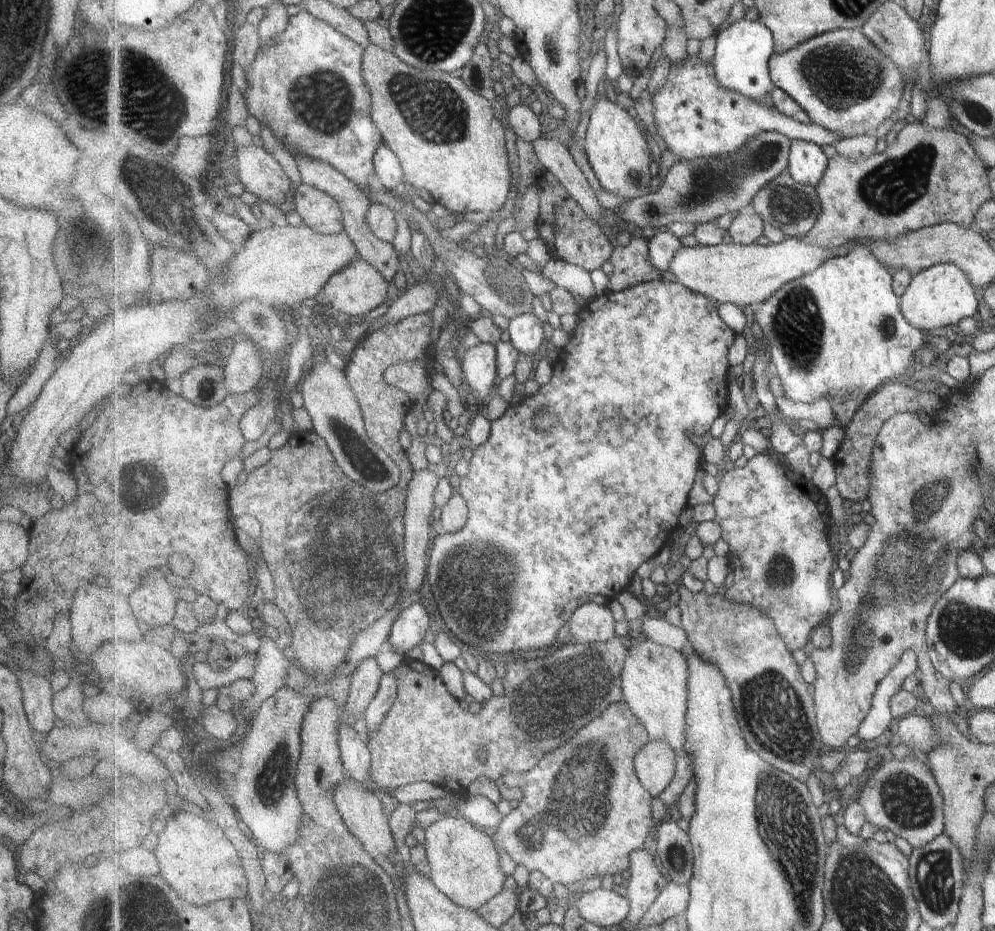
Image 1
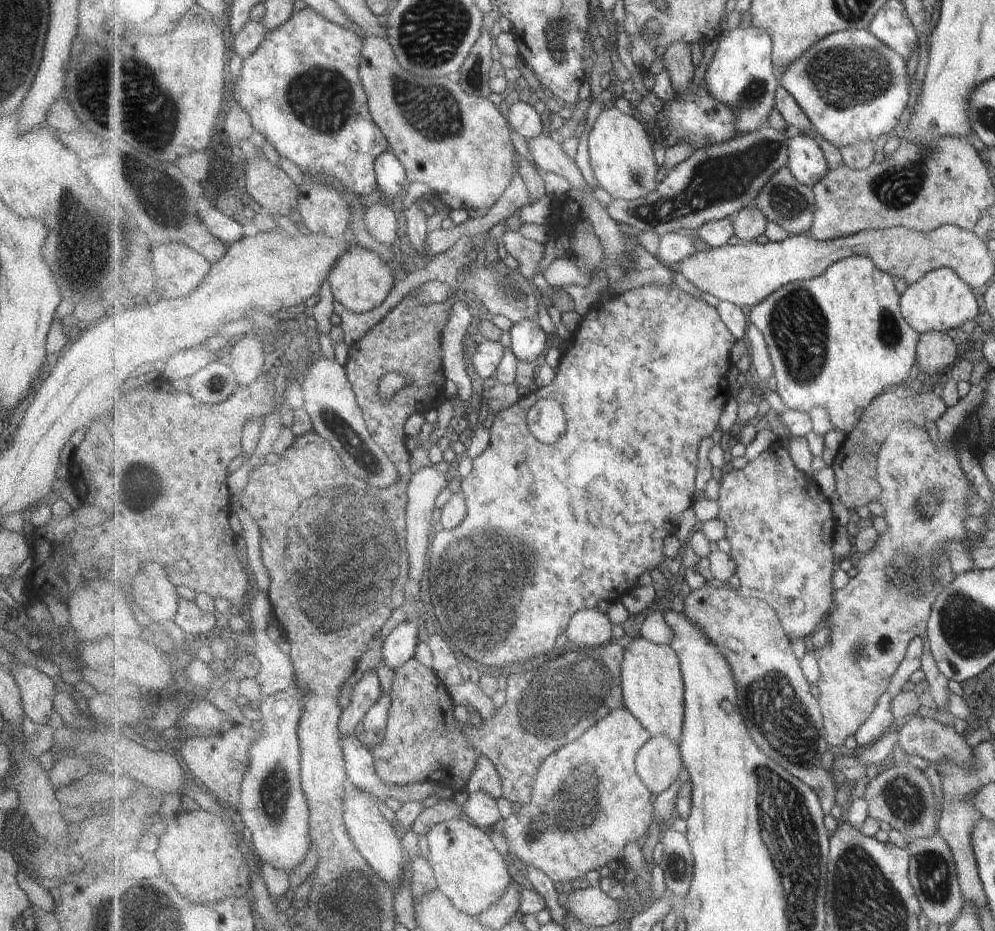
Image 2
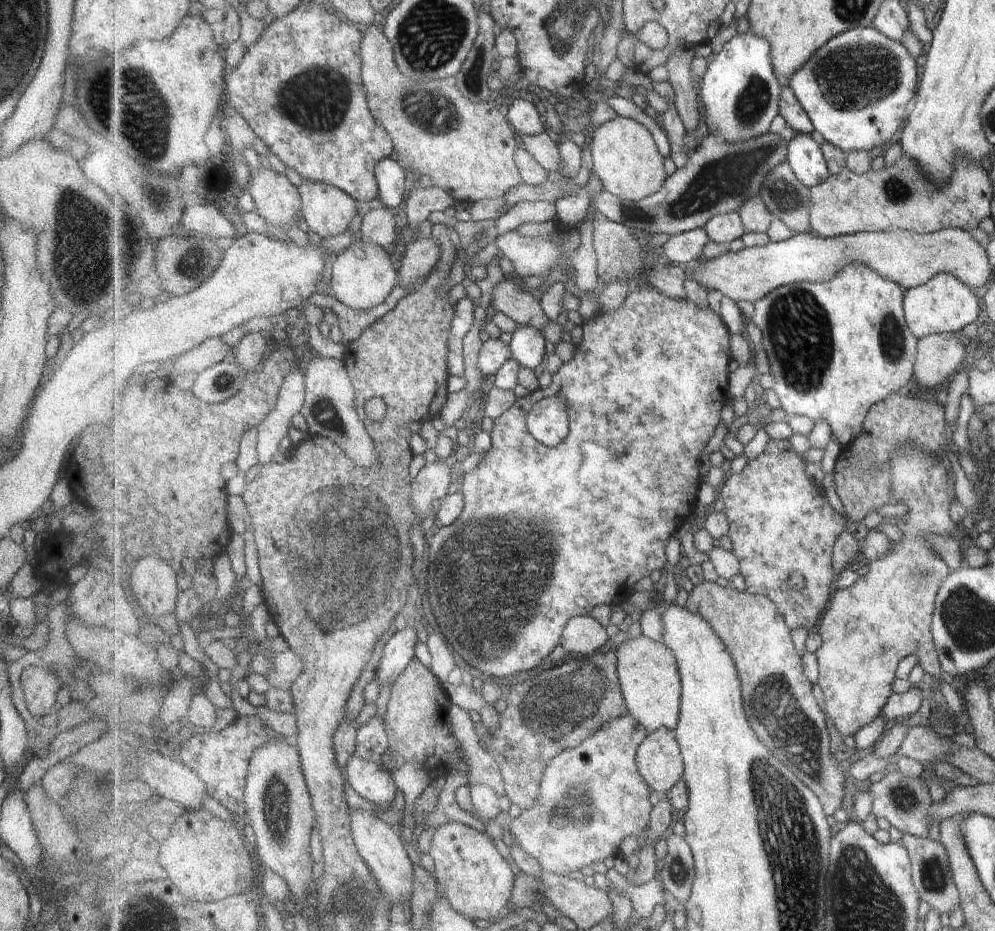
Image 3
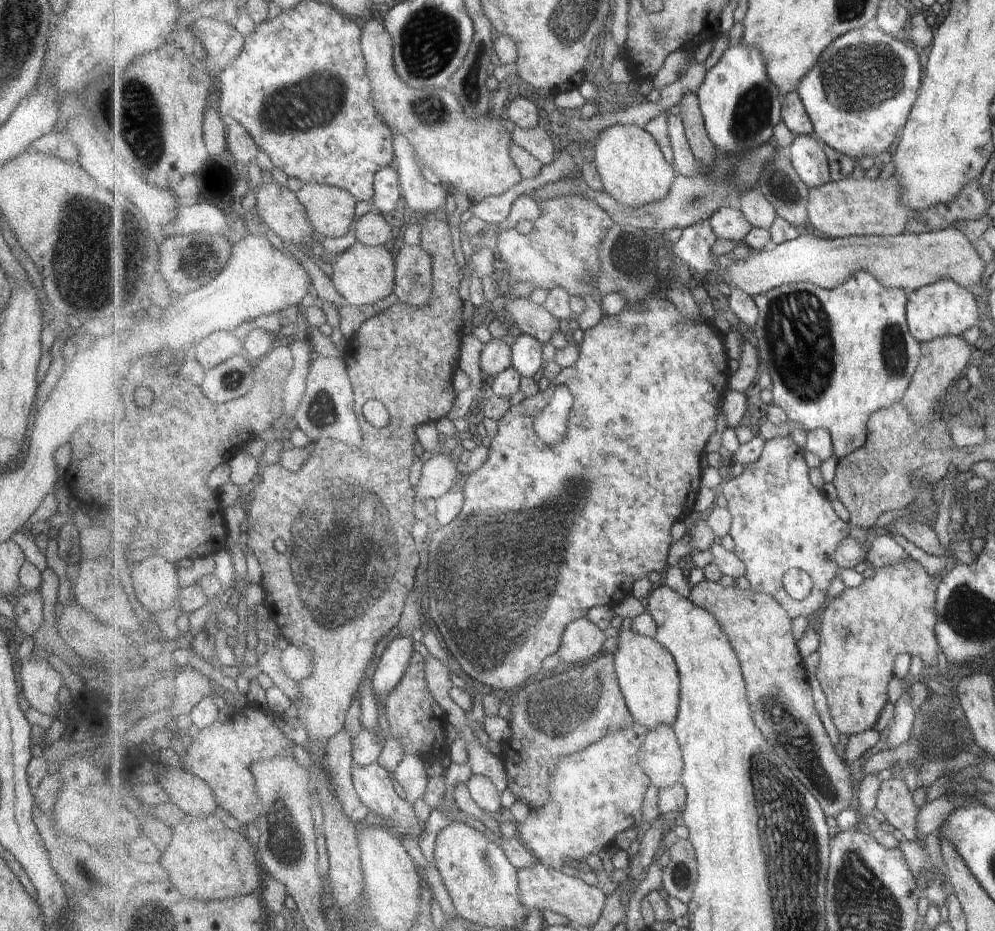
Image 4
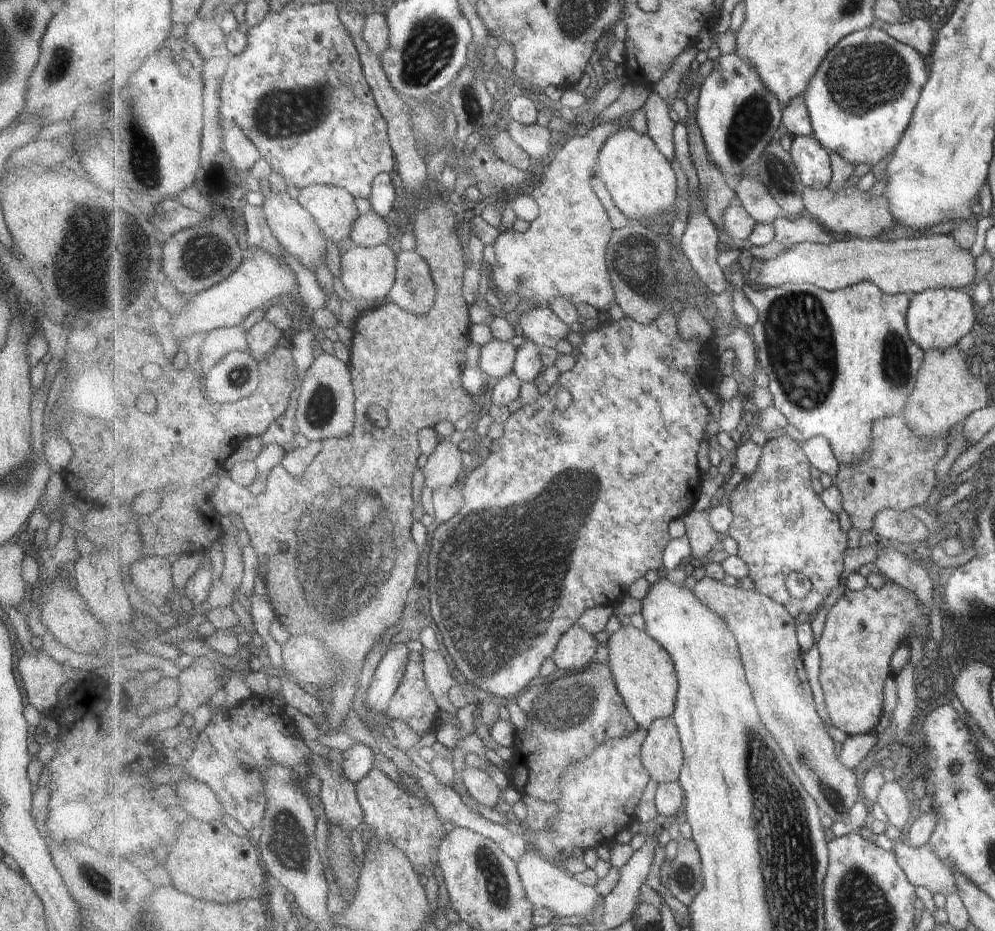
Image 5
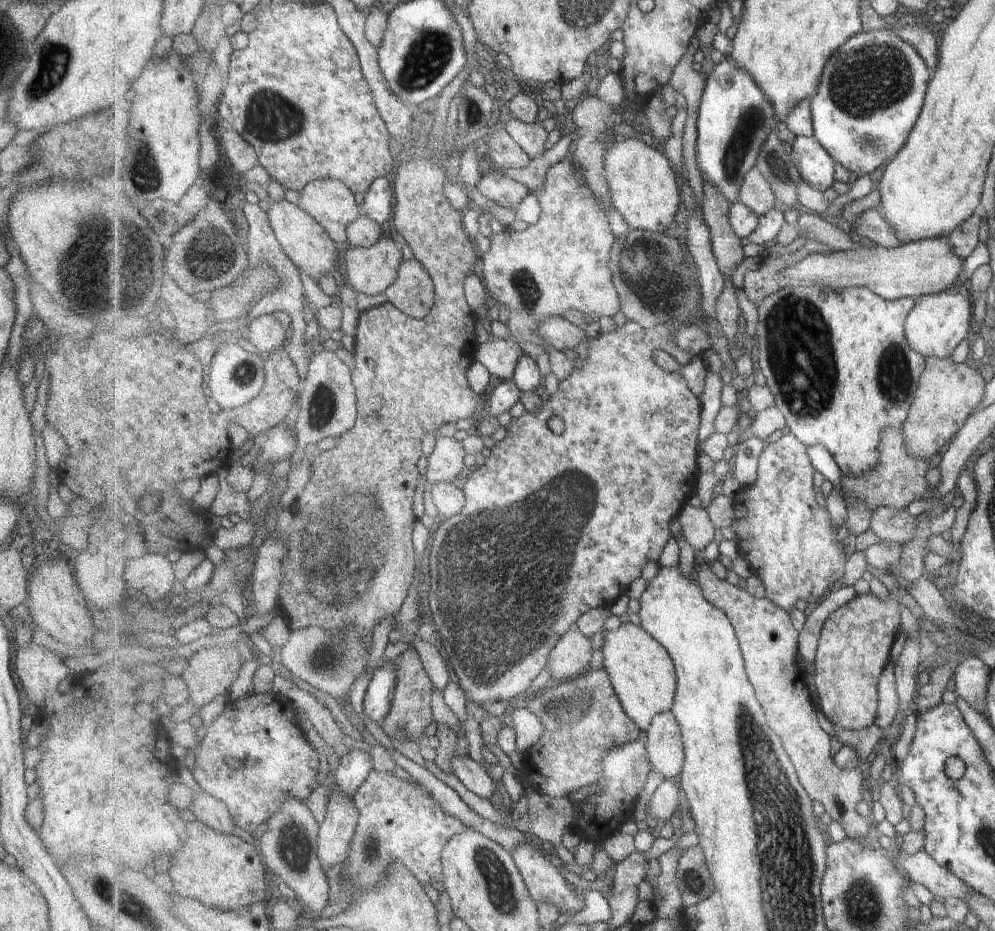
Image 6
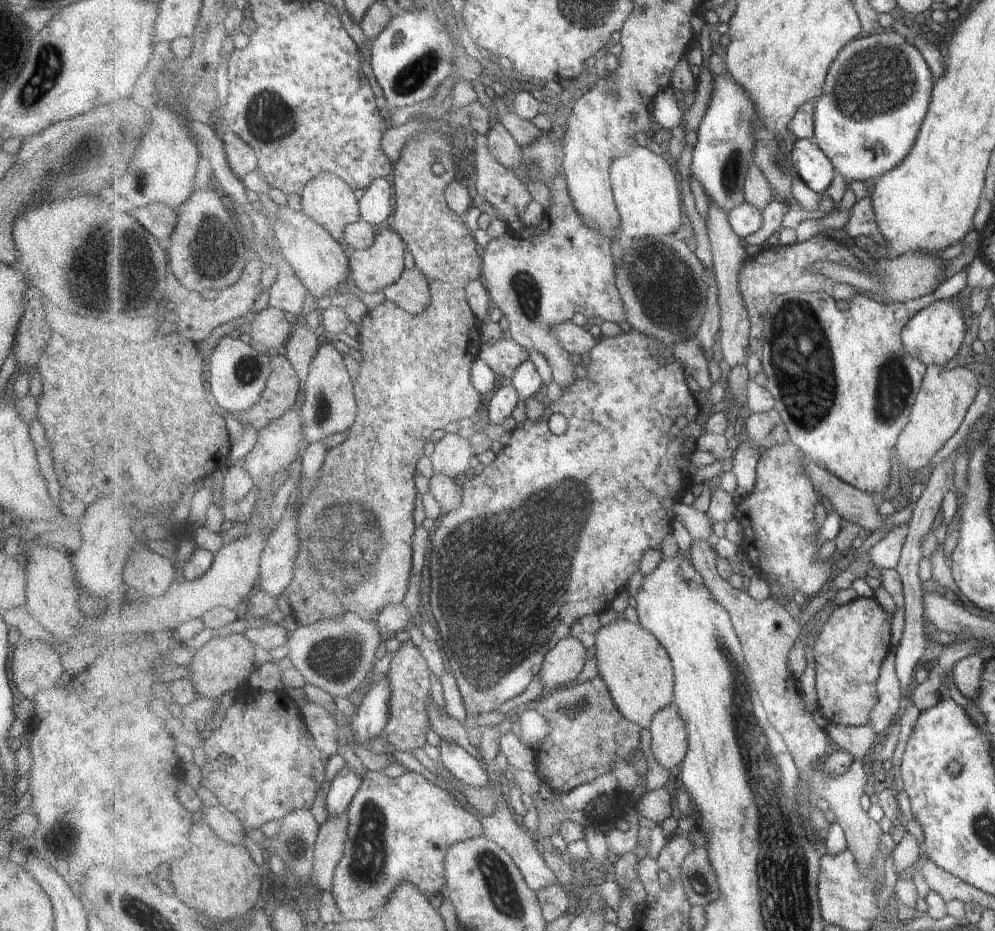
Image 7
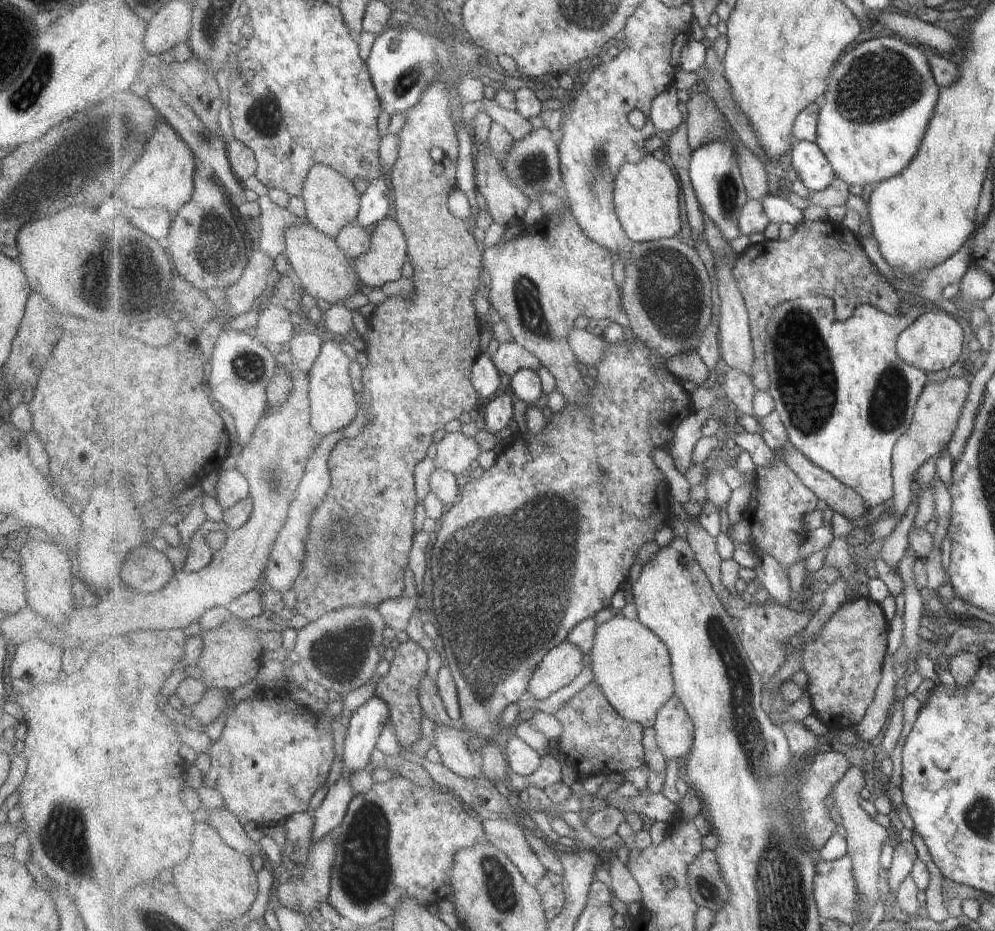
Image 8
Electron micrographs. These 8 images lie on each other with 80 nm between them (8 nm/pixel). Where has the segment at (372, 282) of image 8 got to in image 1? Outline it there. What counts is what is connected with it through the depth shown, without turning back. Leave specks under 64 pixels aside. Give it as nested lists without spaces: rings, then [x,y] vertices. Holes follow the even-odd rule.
[[[358,256],[351,266],[337,272],[328,281],[324,291],[327,302],[332,306],[335,315],[340,319],[356,319],[369,315],[385,303],[387,292],[389,292],[389,282],[383,278],[383,274],[375,266],[371,266],[367,260]]]

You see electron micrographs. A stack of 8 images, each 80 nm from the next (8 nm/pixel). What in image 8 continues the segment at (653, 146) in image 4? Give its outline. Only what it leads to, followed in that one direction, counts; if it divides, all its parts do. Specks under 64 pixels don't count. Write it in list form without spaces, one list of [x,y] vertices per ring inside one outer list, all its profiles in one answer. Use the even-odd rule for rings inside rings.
[[[649,153],[638,163],[625,163],[616,180],[614,201],[616,213],[631,242],[672,239],[681,232],[679,180],[673,170]]]

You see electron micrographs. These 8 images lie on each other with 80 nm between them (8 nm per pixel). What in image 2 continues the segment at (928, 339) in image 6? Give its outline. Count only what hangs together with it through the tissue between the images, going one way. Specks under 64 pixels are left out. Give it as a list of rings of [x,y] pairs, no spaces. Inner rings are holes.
[[[947,267],[929,271],[916,283],[907,285],[900,295],[901,314],[918,335],[931,331],[953,333],[978,314],[973,292],[956,271]]]

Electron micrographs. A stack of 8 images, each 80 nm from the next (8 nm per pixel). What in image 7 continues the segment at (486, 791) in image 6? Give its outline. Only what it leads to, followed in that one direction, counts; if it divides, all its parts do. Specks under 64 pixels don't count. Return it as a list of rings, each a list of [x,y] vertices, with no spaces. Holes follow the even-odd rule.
[[[441,740],[439,746],[440,756],[439,762],[448,770],[449,773],[453,774],[457,779],[462,780],[469,786],[475,788],[483,788],[491,784],[489,782],[489,776],[483,768],[483,765],[479,759],[476,759],[472,754],[469,754],[468,750],[460,747],[459,744],[453,741]]]

